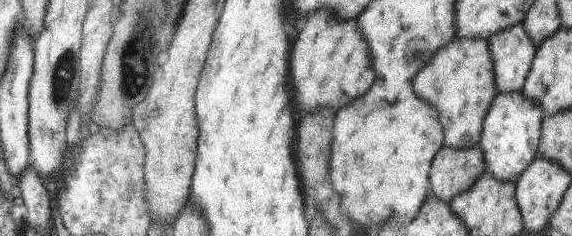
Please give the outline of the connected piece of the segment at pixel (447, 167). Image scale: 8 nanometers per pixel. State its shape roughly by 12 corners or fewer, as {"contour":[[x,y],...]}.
{"contour":[[480,143],[446,145],[433,159],[432,194],[449,203],[487,171]]}

